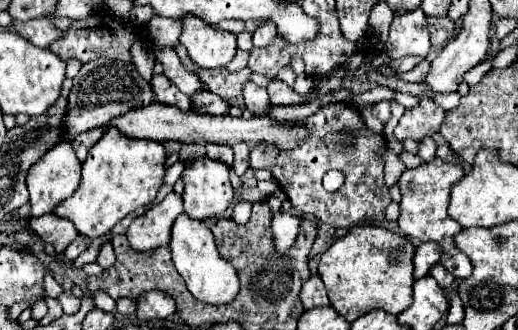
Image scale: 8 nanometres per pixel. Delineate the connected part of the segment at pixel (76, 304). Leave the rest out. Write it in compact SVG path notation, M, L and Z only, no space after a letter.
M62 292L62 294L58 296L58 300L60 300L62 308L64 308L64 314L74 314L74 312L78 312L78 308L80 308L80 300L78 300L76 296L72 296L70 292Z

